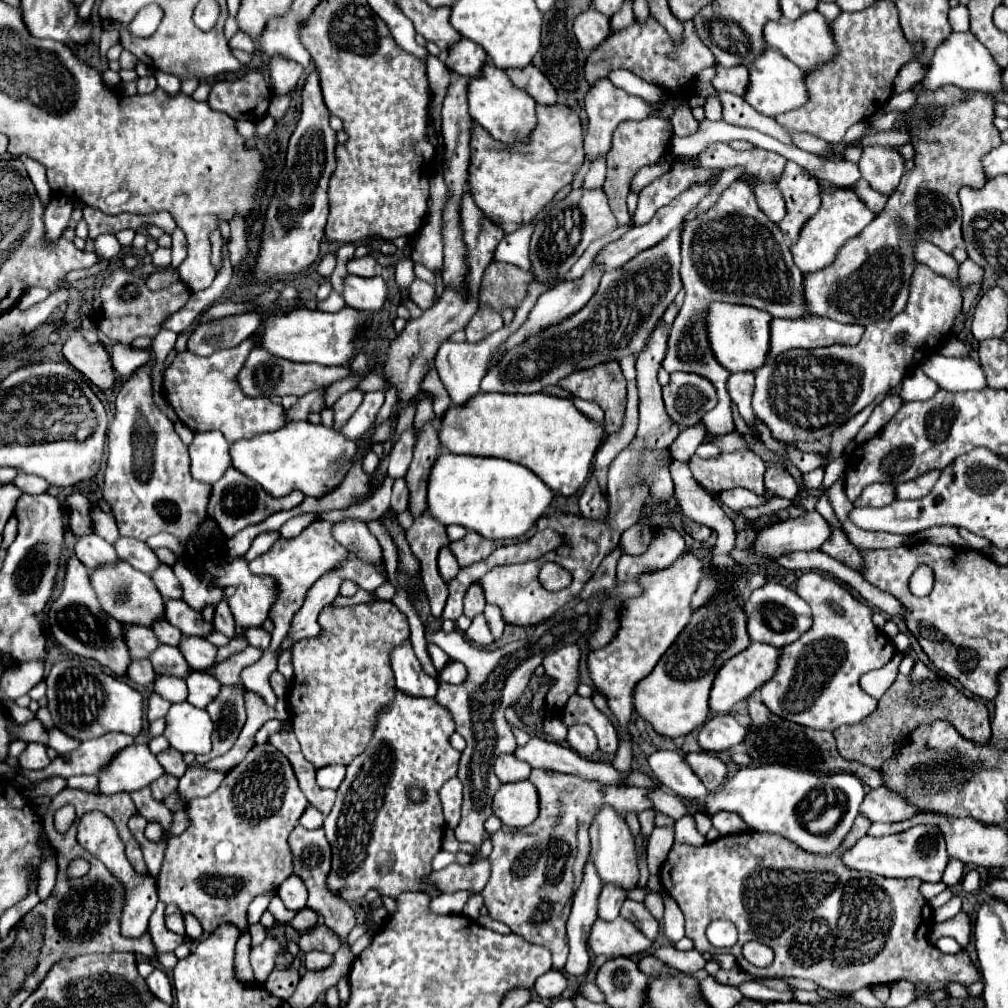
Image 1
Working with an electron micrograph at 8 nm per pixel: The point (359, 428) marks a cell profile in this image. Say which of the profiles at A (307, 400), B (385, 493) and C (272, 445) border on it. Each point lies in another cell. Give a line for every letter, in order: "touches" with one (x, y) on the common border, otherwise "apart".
A: apart
B: apart
C: touches (344, 436)

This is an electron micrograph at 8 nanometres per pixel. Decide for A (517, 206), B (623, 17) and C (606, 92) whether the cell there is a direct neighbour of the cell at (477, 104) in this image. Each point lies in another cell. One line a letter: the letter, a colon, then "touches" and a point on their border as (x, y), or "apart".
A: touches (513, 140)
B: apart
C: apart

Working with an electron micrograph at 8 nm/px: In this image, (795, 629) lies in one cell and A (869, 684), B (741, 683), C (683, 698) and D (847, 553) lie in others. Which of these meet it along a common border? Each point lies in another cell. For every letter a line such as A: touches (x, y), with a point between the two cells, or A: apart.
A: apart
B: touches (767, 643)
C: touches (745, 620)
D: apart

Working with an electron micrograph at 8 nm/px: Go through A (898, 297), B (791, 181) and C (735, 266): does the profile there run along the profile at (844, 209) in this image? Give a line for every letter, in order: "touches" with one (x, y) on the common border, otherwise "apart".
A: touches (841, 248)
B: touches (808, 219)
C: touches (794, 260)

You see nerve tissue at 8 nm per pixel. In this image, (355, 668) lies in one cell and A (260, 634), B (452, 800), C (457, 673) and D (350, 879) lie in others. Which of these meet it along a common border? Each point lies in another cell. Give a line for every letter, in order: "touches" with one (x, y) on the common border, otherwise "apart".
A: apart
B: apart
C: apart
D: touches (374, 728)

